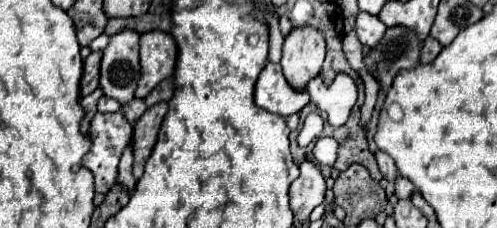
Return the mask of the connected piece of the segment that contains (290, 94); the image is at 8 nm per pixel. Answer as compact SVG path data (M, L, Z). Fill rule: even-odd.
M267 64L255 84L255 104L267 112L289 116L309 104L307 90L295 90L285 80L279 64Z

